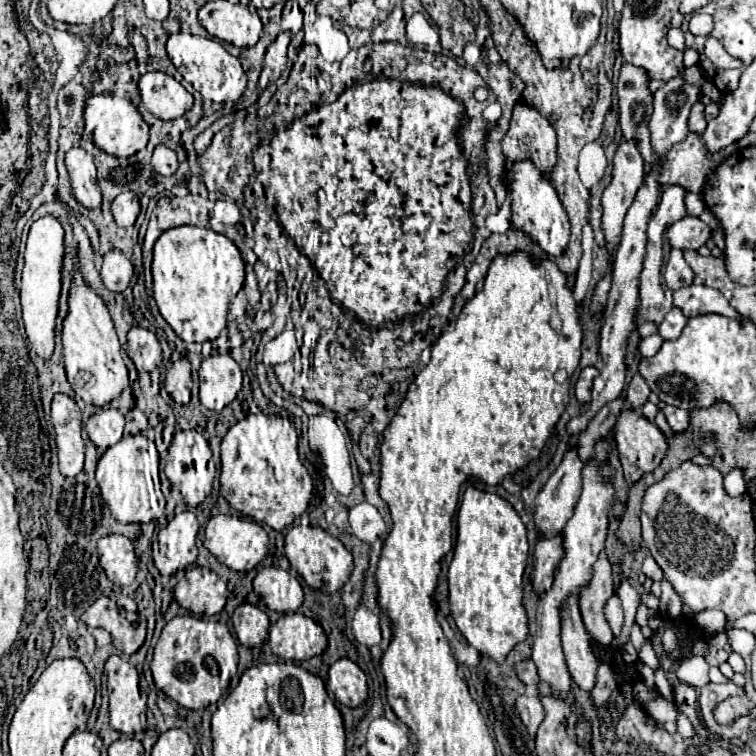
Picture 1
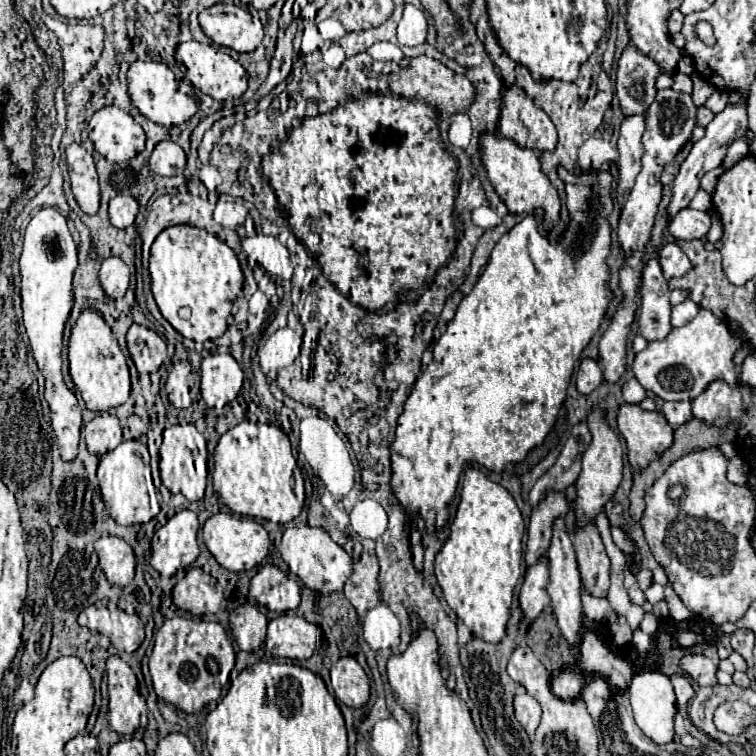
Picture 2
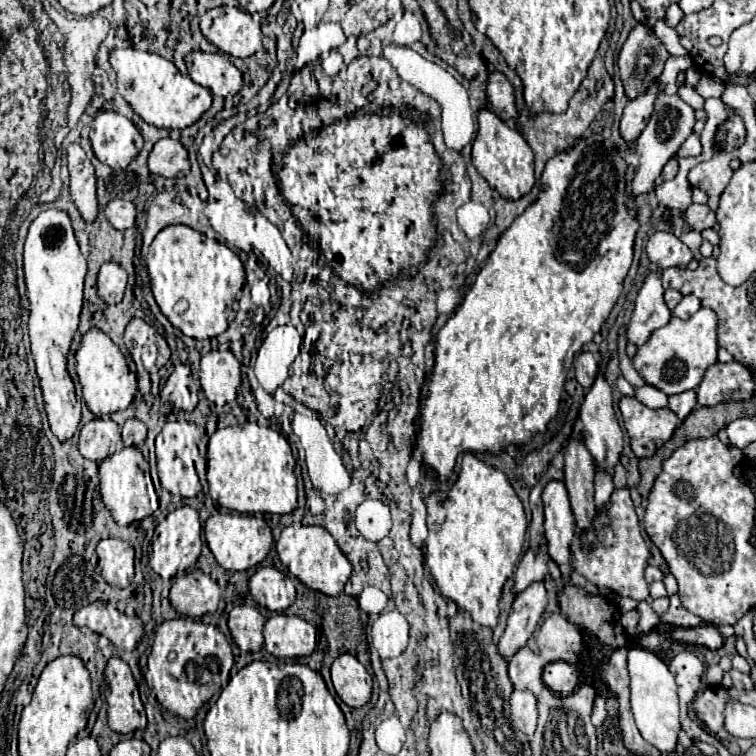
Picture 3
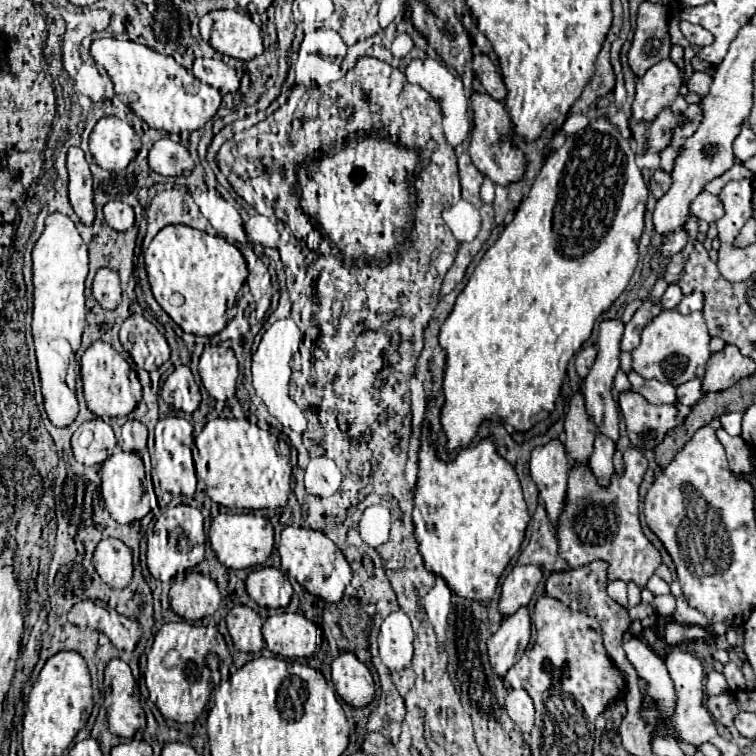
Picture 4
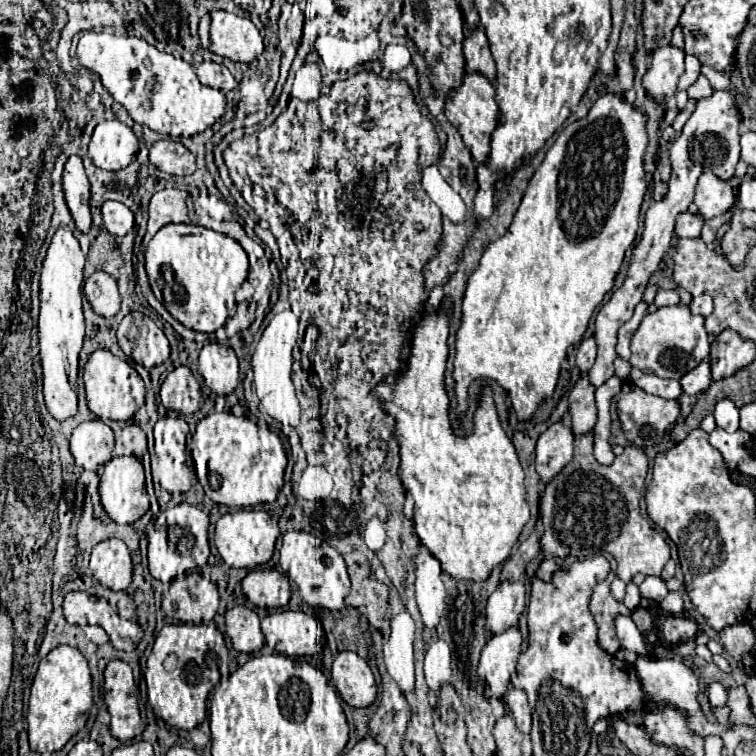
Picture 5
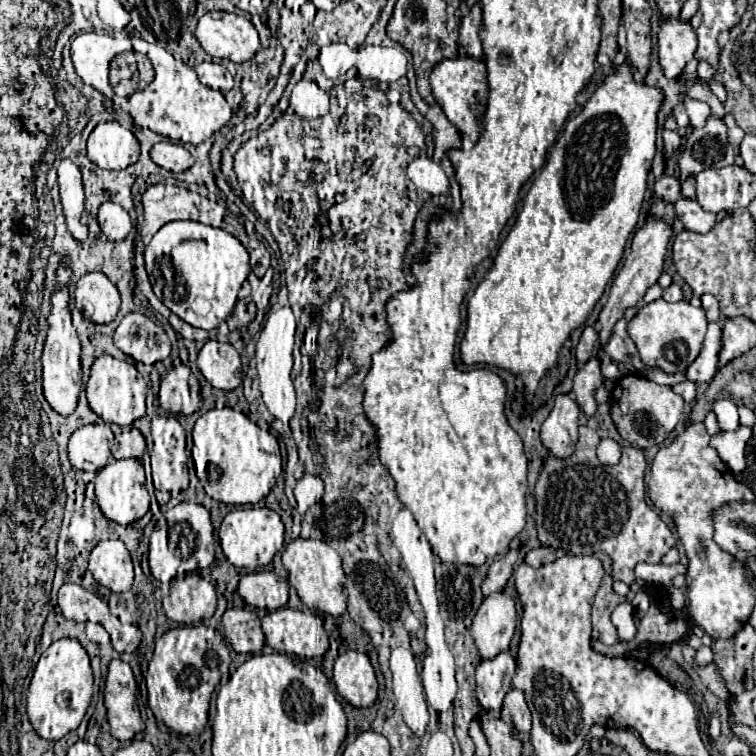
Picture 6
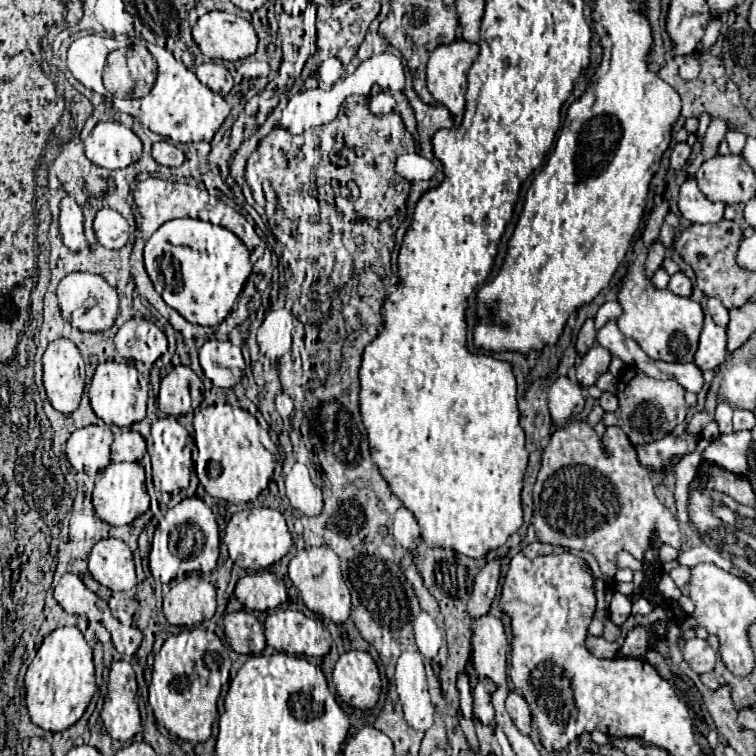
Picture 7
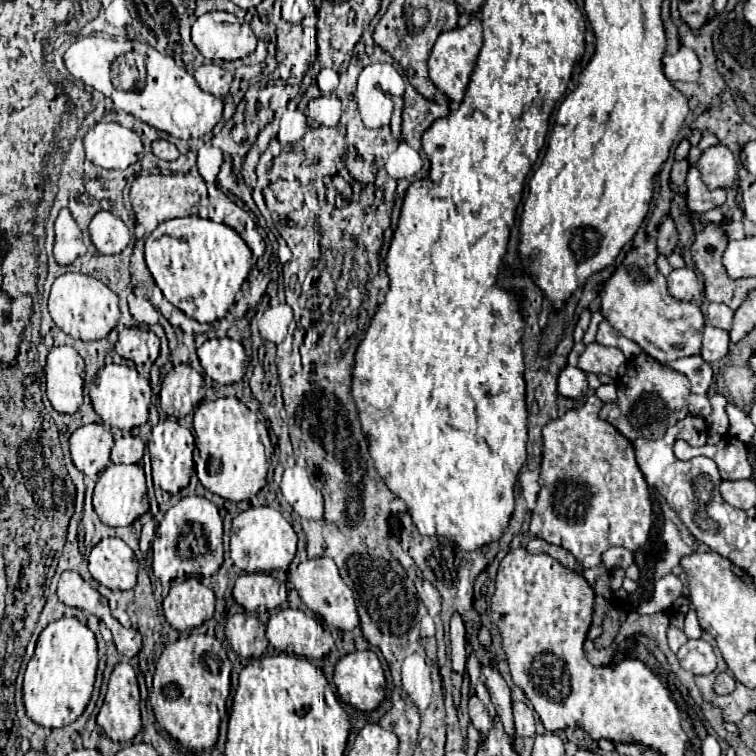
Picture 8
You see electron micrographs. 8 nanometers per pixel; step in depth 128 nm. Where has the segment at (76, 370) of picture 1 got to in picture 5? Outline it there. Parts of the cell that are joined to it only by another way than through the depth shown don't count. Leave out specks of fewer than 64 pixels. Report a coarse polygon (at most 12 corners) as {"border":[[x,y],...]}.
{"border":[[108,350],[84,366],[88,408],[130,420],[144,404],[138,372]]}

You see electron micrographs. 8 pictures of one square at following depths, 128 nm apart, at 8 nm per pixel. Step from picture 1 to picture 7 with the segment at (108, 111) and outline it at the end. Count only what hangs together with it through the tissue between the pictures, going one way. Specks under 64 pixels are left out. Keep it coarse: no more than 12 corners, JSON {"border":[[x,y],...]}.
{"border":[[98,122],[84,140],[96,166],[140,160],[142,142],[120,122]]}

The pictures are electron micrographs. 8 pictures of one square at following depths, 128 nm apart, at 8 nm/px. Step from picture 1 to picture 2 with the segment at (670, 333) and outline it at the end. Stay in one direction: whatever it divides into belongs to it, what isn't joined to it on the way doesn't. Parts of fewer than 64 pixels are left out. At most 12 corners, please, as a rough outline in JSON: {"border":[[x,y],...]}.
{"border":[[690,298],[672,306],[672,328],[688,324],[700,306]]}

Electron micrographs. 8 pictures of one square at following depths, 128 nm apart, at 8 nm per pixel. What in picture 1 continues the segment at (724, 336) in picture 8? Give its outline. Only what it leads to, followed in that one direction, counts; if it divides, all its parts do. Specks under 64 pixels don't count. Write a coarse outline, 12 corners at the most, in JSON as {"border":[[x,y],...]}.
{"border":[[666,406],[666,416],[672,432],[684,432],[690,424],[688,412]]}

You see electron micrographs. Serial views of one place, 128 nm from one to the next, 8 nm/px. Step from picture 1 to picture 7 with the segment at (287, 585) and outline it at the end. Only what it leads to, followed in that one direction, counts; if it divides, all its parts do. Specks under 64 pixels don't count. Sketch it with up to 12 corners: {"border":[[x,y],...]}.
{"border":[[272,572],[246,574],[236,598],[258,612],[288,600],[286,584]]}

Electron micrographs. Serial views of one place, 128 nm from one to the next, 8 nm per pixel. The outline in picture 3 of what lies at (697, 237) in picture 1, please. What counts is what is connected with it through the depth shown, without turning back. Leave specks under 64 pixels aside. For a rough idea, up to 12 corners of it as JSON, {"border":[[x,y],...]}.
{"border":[[690,204],[684,222],[702,232],[716,224],[706,204]]}

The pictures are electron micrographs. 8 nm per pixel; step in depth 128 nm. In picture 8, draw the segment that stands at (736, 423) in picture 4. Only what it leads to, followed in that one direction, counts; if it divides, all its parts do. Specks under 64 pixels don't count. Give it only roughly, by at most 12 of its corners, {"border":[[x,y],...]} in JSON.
{"border":[[712,394],[712,414],[706,418],[710,430],[726,436],[730,422],[726,398]]}

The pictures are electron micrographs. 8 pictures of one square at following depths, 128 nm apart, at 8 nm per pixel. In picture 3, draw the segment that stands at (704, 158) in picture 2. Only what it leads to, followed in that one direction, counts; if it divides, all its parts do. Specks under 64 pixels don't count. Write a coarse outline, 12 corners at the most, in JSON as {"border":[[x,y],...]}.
{"border":[[728,116],[712,140],[712,150],[732,152],[744,142],[744,122]]}

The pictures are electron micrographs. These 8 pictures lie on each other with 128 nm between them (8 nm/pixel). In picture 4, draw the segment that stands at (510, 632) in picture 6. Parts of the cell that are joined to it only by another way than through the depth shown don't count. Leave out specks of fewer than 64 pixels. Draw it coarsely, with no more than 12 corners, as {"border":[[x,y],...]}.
{"border":[[514,566],[502,584],[500,612],[526,606],[542,580],[540,566]]}

